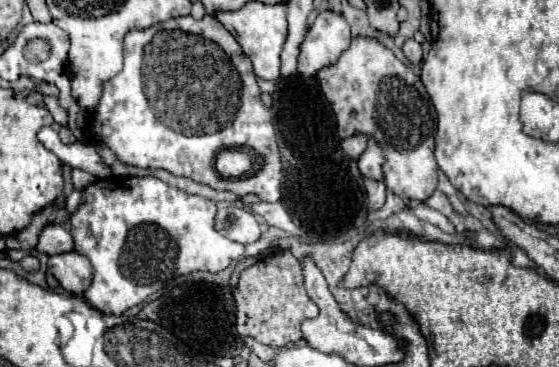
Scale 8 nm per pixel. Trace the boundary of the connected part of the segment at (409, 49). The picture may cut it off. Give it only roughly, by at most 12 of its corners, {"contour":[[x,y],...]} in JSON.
{"contour":[[408,40],[402,50],[410,64],[422,62],[422,48]]}

